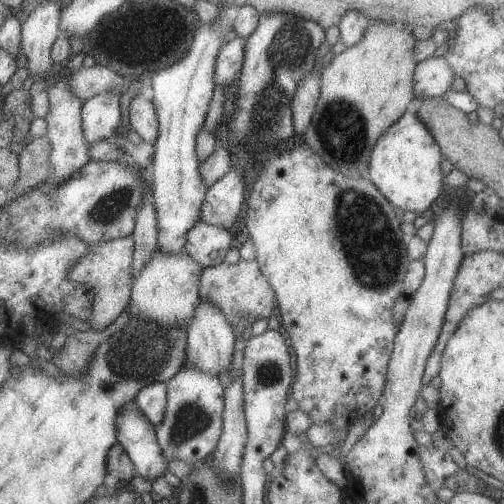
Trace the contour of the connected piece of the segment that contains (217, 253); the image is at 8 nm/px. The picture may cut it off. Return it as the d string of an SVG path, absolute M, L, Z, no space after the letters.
M199 221L187 231L184 252L201 268L223 262L231 246L231 234L227 229Z

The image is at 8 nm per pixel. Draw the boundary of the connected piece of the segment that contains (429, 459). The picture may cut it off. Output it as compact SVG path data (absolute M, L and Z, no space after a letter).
M433 446L419 448L419 456L423 474L427 484L436 493L444 486L444 480L454 475L458 468L449 453L441 451Z

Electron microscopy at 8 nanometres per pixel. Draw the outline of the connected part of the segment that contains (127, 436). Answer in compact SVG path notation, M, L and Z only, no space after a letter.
M134 401L124 402L118 408L115 422L116 441L134 464L136 474L152 482L167 466L160 453L153 425Z

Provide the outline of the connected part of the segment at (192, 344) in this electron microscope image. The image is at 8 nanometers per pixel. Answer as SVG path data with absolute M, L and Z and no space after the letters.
M200 301L186 330L186 365L216 377L226 372L231 365L234 338L232 328L222 312L211 303Z

